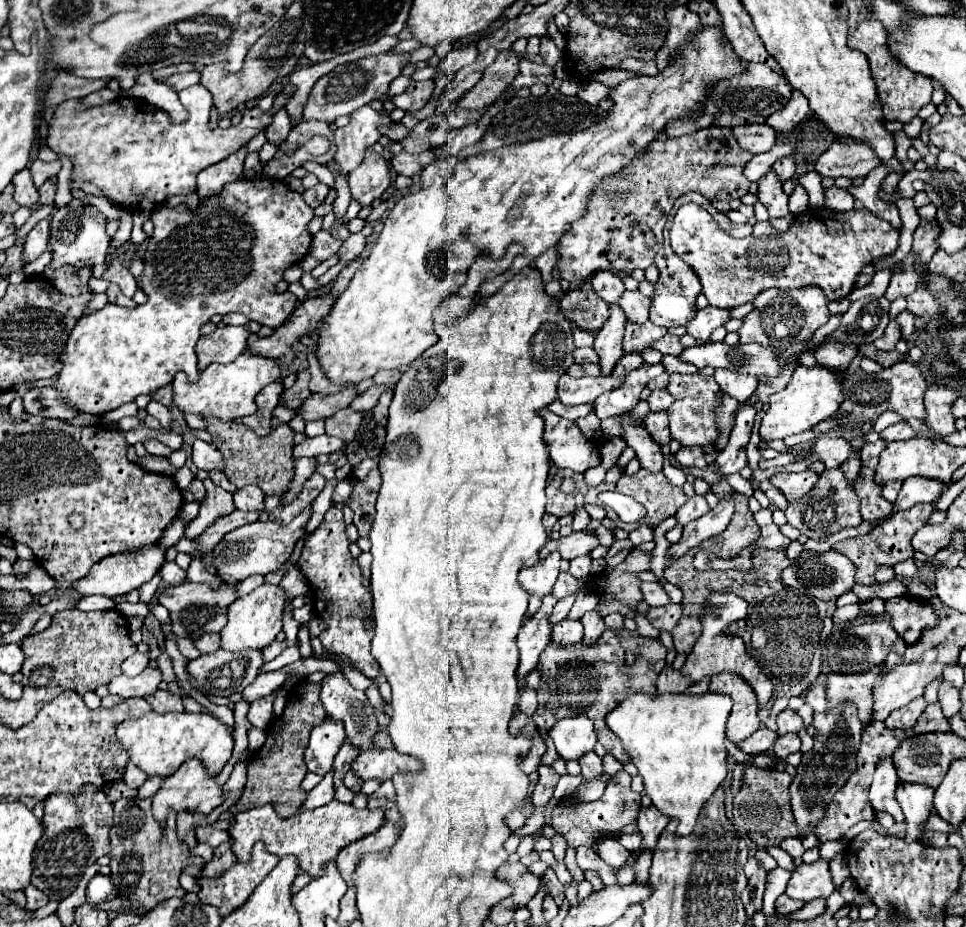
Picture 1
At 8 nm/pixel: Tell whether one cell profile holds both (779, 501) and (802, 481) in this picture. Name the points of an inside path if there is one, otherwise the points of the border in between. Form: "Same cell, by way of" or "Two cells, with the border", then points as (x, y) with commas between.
Two cells, with the border (769, 479), (771, 480), (771, 484), (773, 484), (775, 488), (779, 488), (779, 490), (783, 492), (785, 498), (787, 498), (787, 502), (789, 503)

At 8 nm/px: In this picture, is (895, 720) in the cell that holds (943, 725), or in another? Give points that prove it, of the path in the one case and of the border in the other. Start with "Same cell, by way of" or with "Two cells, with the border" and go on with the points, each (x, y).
Two cells, with the border (904, 733), (909, 728), (913, 728), (913, 726), (915, 726), (917, 720), (919, 720), (921, 714), (925, 711), (925, 708), (927, 708), (928, 704)

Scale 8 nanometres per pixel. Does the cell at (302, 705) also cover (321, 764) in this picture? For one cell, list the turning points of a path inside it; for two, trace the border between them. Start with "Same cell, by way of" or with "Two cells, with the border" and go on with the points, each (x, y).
Two cells, with the border (308, 771), (307, 765), (304, 761), (305, 748), (309, 746), (309, 740), (313, 728), (317, 727), (319, 724), (322, 724), (326, 720), (326, 717)

